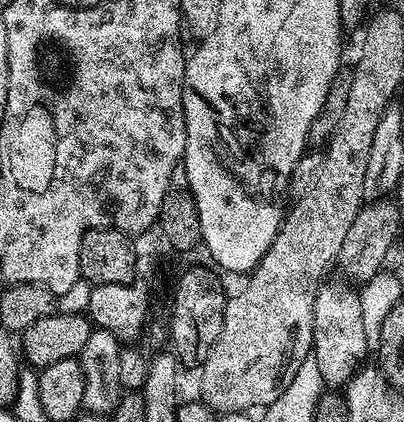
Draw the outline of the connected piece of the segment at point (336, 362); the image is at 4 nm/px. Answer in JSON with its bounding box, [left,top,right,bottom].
[311,279,370,390]

